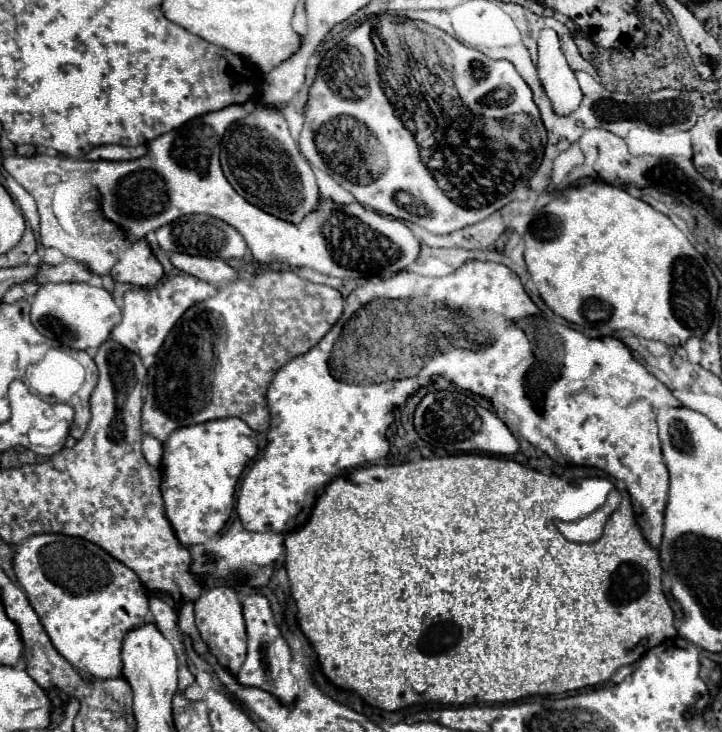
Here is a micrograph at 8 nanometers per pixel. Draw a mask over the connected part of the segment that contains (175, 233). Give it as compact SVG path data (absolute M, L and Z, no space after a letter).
M184 215L156 229L156 237L164 251L180 251L188 255L206 255L206 257L222 257L222 259L244 257L246 253L244 237L234 227L224 223L222 219L210 217L210 215Z

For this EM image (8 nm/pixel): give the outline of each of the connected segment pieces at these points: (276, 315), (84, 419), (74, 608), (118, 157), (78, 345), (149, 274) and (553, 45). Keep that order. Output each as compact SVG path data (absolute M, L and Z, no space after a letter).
M266 271L252 279L236 279L222 285L216 295L192 305L178 319L156 353L152 391L142 409L142 431L158 441L166 441L166 437L178 427L222 417L238 417L256 433L268 431L270 411L266 389L276 371L292 357L314 347L340 319L342 309L344 299L340 291L326 285L314 285L308 279L298 277L294 271Z
M78 351L78 361L84 365L88 375L86 375L82 389L70 399L70 405L76 409L76 415L80 417L80 427L70 427L70 435L74 439L80 439L90 423L90 395L98 383L98 369L96 369L94 361L86 353L80 353L80 351Z
M40 533L26 537L16 547L14 571L62 657L78 671L98 679L122 675L122 639L130 629L142 625L148 613L146 587L132 569L86 539Z
M104 145L104 147L94 147L86 159L108 159L108 161L126 161L126 159L136 159L146 155L146 145L136 145L136 147L124 147L124 145Z
M42 283L30 309L32 325L48 339L70 349L96 349L120 323L122 313L104 287L90 283Z
M146 239L120 249L118 263L112 267L112 279L132 283L136 287L154 287L164 275L162 265L154 257Z
M552 29L540 31L536 67L542 87L550 97L554 113L558 115L572 113L582 101L582 91L574 77L574 71L566 63L558 35Z

